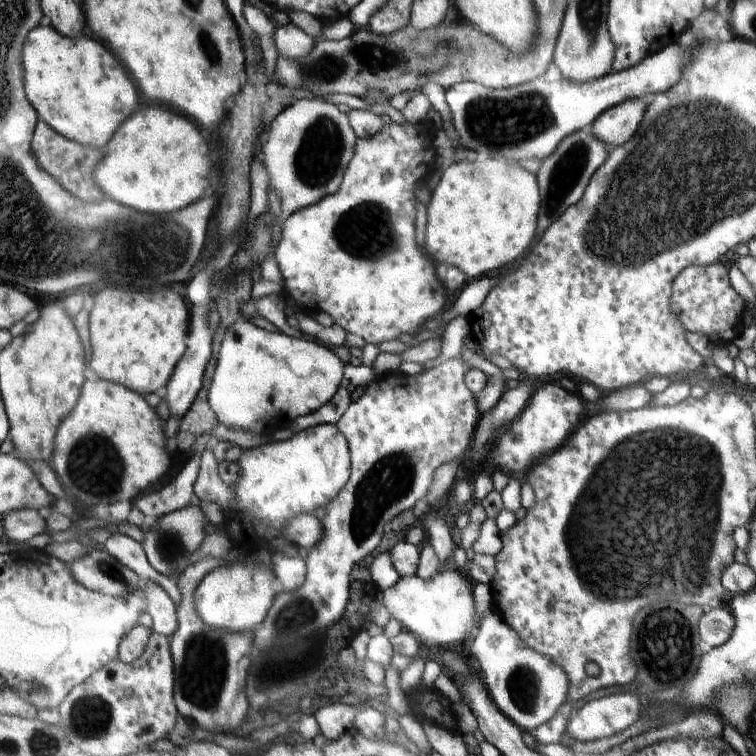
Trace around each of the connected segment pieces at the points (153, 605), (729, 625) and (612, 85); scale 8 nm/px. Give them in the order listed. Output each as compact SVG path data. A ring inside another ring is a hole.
M147 581L144 586L147 592L145 612L152 616L152 630L171 638L178 628L177 610L172 603L172 599L158 583Z
M718 607L705 611L698 623L699 637L712 648L722 646L732 634L735 625L730 610Z
M680 44L666 45L659 53L646 57L642 63L633 67L610 73L591 83L576 84L560 79L554 84L546 82L544 78L528 81L515 87L500 89L486 88L483 84L474 81L464 81L445 90L445 99L453 114L453 125L461 146L474 150L478 158L504 158L507 161L518 163L519 160L544 160L548 158L559 145L559 142L569 134L591 125L598 116L609 108L619 105L630 99L646 99L656 92L665 91L678 79L681 66L690 58L694 46L684 48Z

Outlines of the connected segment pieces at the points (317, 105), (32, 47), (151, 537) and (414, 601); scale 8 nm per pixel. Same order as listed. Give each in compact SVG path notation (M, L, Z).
M305 93L277 114L269 124L260 156L269 174L269 186L273 186L280 195L284 215L292 214L304 206L315 205L325 196L333 195L341 185L356 144L357 136L350 126L348 115L342 113L336 105L310 94Z
M44 22L41 27L34 28L26 36L26 44L24 44L22 54L24 54L22 64L24 64L26 98L38 112L38 116L42 117L42 121L61 133L63 137L69 137L70 140L78 144L104 150L107 144L110 144L110 140L121 124L136 110L138 94L136 94L136 88L130 82L128 74L100 42L96 42L88 36L73 39Z
M198 500L186 508L181 508L178 512L171 512L155 519L146 517L145 523L149 524L148 528L143 530L143 541L140 543L144 549L147 561L150 566L160 572L162 576L168 576L175 580L177 573L181 573L189 566L193 565L193 555L197 555L206 538L206 526L208 526L208 516L204 514L202 508L198 508Z
M440 568L429 579L418 575L400 577L392 588L381 592L379 597L391 616L401 622L403 630L415 634L429 652L434 645L443 647L444 644L463 642L467 647L468 640L474 638L479 627L474 586L473 580L458 569Z

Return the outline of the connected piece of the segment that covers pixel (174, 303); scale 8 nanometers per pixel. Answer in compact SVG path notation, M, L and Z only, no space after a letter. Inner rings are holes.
M104 288L93 296L94 306L89 311L89 333L92 346L90 368L99 379L121 384L138 394L145 396L152 392L159 393L158 388L167 386L177 362L184 356L185 338L189 330L188 306L186 302L172 292L170 288L155 288L154 292L144 290L134 292L126 288Z

